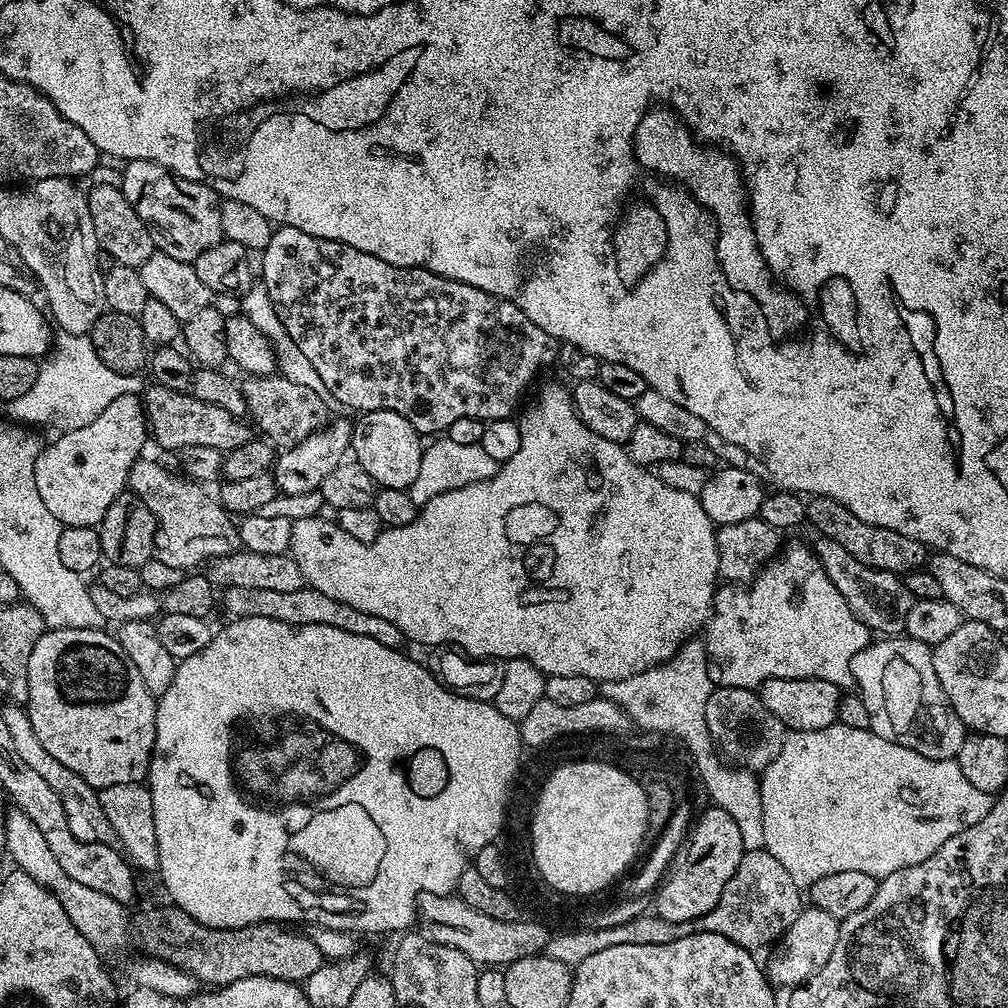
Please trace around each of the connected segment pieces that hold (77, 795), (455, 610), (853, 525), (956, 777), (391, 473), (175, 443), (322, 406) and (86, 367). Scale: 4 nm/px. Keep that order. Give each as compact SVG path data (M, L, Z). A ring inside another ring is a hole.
M5 703L2 715L6 718L6 726L10 729L10 738L14 738L14 750L32 767L48 785L53 788L54 794L62 798L62 810L66 814L66 822L70 826L70 832L82 842L94 842L95 844L112 844L116 840L116 832L110 826L110 818L106 818L106 810L100 801L99 791L91 788L74 770L62 766L58 758L53 758L47 752L46 746L34 734L34 726L30 726L30 718L27 711L19 703Z
M560 384L546 385L537 394L536 401L525 410L524 417L519 417L518 423L522 434L518 454L499 465L489 480L474 482L458 490L446 490L430 498L417 511L414 522L401 528L385 527L372 544L350 538L335 519L324 520L323 515L293 520L290 554L298 562L298 570L302 570L305 585L335 598L337 602L346 602L346 606L354 606L354 610L366 610L366 614L378 614L378 618L394 622L409 641L417 640L427 646L455 646L470 656L495 658L500 662L529 660L545 677L582 674L582 678L607 682L630 678L650 670L655 664L663 664L679 652L680 645L689 639L690 634L699 633L705 627L718 592L716 580L720 571L716 528L700 505L700 497L666 486L666 482L656 477L655 471L634 463L624 444L615 444L613 440L602 438L602 434L594 434L594 430L580 420L572 404L571 391Z
M814 496L806 504L806 520L817 528L820 536L830 538L830 542L838 542L858 562L871 568L907 574L919 572L925 567L930 555L929 549L914 538L906 538L906 534L898 534L898 530L886 530L882 526L870 526L870 522L862 522L862 518L850 514L842 502L831 500L825 496Z
M839 722L826 726L826 730L810 730L809 732L789 731L787 735L785 735L784 745L778 754L778 758L774 758L774 762L770 762L768 767L763 769L762 775L759 777L759 782L760 793L762 794L762 827L766 829L764 848L770 854L774 854L774 858L778 858L778 862L782 862L782 867L790 873L790 878L794 878L794 882L801 890L811 889L812 884L818 882L818 878L826 878L826 874L838 874L842 870L862 870L862 874L870 874L877 878L883 878L890 874L894 874L894 870L902 870L906 866L914 866L918 862L926 862L926 858L930 858L930 854L934 854L939 850L942 846L942 842L954 838L954 834L958 834L962 830L974 826L974 822L986 818L986 814L992 809L992 801L994 799L993 793L983 792L982 790L978 790L978 786L973 786L966 778L966 774L962 774L962 770L956 765L955 760L922 758L922 754L918 754L918 750L910 750L906 746L898 746L898 742L890 742L886 738L874 734L871 730L854 730L854 726L846 726Z
M394 410L366 412L353 423L350 452L376 486L407 490L417 477L422 463L425 445L420 444L420 440L421 433L414 426L410 426L410 422L402 418L402 414L394 414Z
M153 383L143 393L142 403L151 439L157 440L164 448L179 450L191 444L197 444L198 446L211 446L227 454L236 448L241 448L246 441L252 438L249 428L240 424L244 422L231 416L226 410L210 402L197 400L191 394L177 394L174 390L166 389L157 383Z
M279 374L253 376L241 383L247 404L247 415L252 416L261 432L275 447L293 448L304 437L327 423L327 400L314 390L307 389ZM246 381L246 382L245 382Z
M57 331L53 337L53 342L43 360L39 363L40 368L33 386L26 394L16 400L9 401L6 408L13 421L28 425L40 424L42 426L52 426L57 431L68 431L70 429L81 429L82 426L89 425L90 422L98 418L111 402L120 400L128 395L141 395L146 388L143 375L130 374L122 375L108 368L94 350L93 342L89 335L75 332Z

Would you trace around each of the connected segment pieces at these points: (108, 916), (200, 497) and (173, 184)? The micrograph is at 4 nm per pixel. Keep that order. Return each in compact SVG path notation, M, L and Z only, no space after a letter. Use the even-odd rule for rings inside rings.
M12 806L6 811L6 844L8 851L7 859L13 860L15 867L21 872L30 874L34 882L46 886L58 902L62 902L62 910L66 910L66 915L70 917L70 922L74 922L74 927L78 929L78 934L94 946L94 950L99 952L101 957L109 958L115 952L120 952L128 944L128 928L130 932L129 909L125 905L114 902L107 894L101 894L99 890L93 890L91 886L82 886L82 882L70 878L62 866L58 866L58 858L54 858L54 853L50 850L50 845L46 842L46 837L30 822L21 808Z
M141 458L134 462L128 475L127 491L138 497L140 501L154 514L156 519L156 551L155 559L166 562L170 566L178 566L185 570L196 570L199 564L207 565L219 556L229 556L231 552L241 547L240 530L237 521L220 505L219 499L207 492L207 487L197 481L185 478L183 475L163 468L156 460Z
M130 160L123 165L124 177L118 180L126 202L134 206L138 218L152 229L159 241L159 251L178 258L178 262L192 264L198 254L210 250L224 235L222 230L221 197L216 191L193 180L174 175L153 160Z

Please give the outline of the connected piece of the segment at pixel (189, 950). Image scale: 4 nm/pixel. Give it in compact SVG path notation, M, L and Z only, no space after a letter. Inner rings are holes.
M175 906L152 908L145 916L135 917L134 928L140 931L140 944L147 955L156 960L164 960L170 966L186 970L204 986L223 986L230 982L242 982L242 978L265 976L275 980L305 982L326 963L322 950L313 942L311 935L291 932L291 927L280 922L251 924L241 928L211 928L186 914L186 910Z

